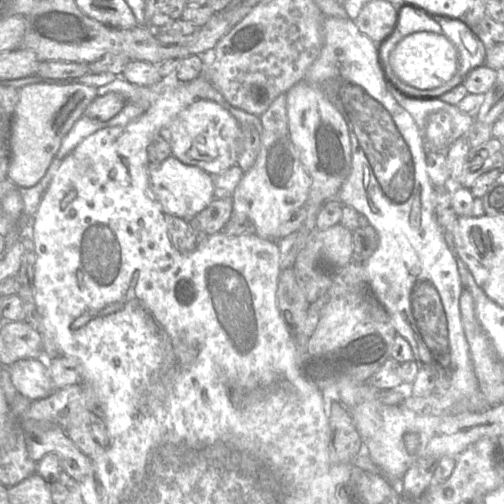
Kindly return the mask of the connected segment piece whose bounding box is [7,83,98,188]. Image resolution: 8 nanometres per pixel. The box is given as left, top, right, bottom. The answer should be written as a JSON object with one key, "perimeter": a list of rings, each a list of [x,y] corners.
{"perimeter":[[[34,83],[18,89],[18,94],[11,123],[11,159],[7,176],[17,186],[29,188],[44,176],[64,137],[98,95],[96,87],[79,83]]]}

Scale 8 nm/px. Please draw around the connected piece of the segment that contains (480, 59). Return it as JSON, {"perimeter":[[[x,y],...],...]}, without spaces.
{"perimeter":[[[431,16],[431,18],[441,26],[444,35],[453,43],[458,58],[458,69],[450,81],[438,88],[417,92],[421,96],[439,97],[462,84],[472,69],[484,65],[487,49],[465,23],[445,20],[438,16]]]}

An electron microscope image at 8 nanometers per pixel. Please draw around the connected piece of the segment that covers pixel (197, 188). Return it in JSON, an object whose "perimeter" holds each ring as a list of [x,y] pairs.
{"perimeter":[[[172,155],[159,164],[150,164],[148,178],[153,196],[161,205],[165,215],[190,219],[214,199],[214,177],[197,166],[182,163]]]}

